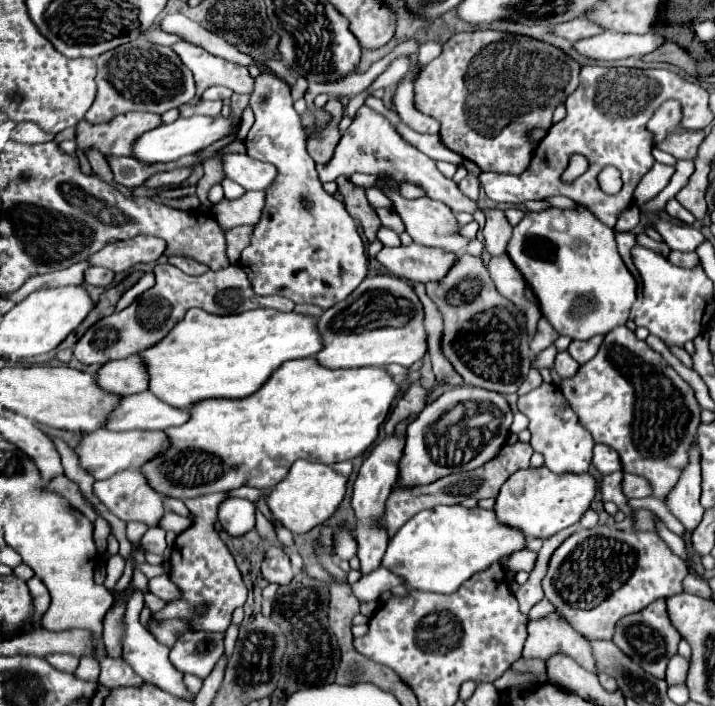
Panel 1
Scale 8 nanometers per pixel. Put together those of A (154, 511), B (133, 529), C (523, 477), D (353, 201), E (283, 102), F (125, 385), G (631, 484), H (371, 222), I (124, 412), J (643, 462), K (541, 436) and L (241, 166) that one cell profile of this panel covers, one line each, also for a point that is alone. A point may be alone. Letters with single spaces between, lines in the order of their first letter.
A
B
C
D H
E
F
G
I
J
K
L

